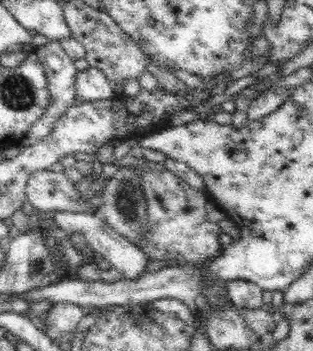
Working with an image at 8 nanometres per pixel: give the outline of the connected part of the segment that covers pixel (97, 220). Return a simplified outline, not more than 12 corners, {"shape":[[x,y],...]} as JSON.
{"shape":[[58,210],[59,230],[85,236],[123,277],[143,274],[147,254],[100,215]]}

